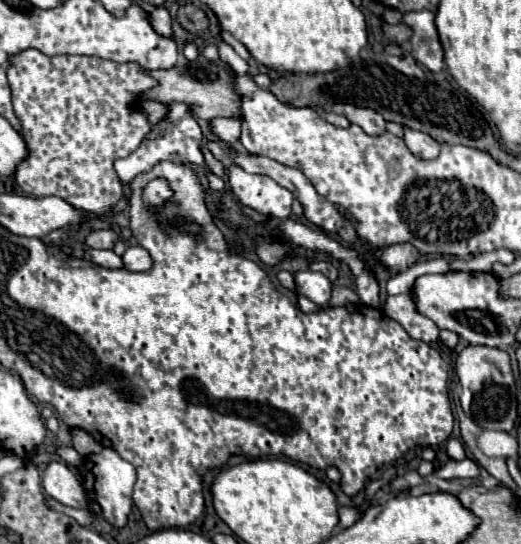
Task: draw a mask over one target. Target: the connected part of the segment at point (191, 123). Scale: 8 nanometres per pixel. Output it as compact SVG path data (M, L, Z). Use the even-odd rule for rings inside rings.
M171 103L169 105L169 113L157 123L151 127L151 131L147 133L145 141L139 145L139 149L135 153L131 153L128 157L115 160L114 168L117 171L117 175L123 183L129 183L137 173L143 173L143 171L149 171L155 163L159 161L173 161L173 163L191 163L191 165L199 165L201 169L205 169L205 175L207 175L207 181L209 181L209 187L213 191L223 191L225 189L225 181L217 175L213 175L207 165L205 165L205 159L203 159L203 153L199 149L199 141L201 141L201 129L195 121L195 117L191 115L189 107L185 103Z

